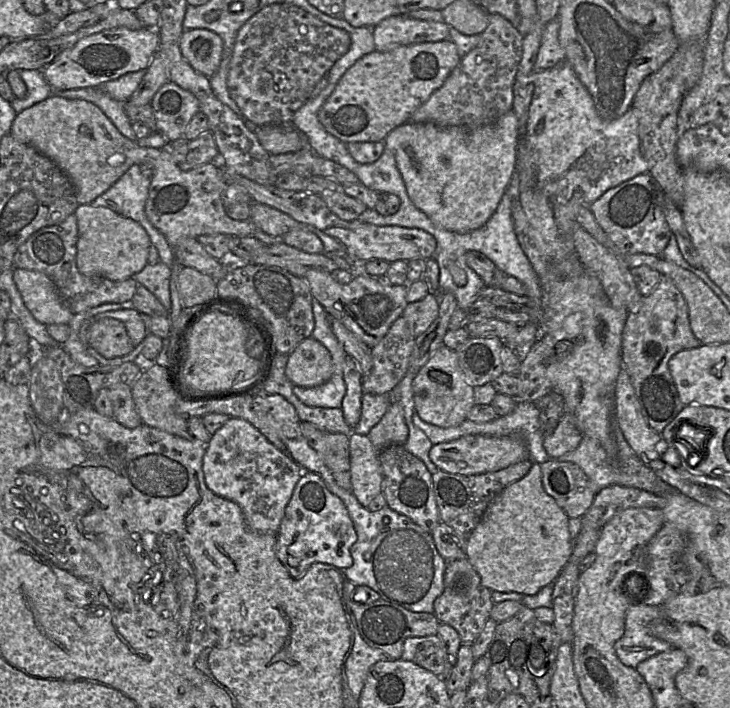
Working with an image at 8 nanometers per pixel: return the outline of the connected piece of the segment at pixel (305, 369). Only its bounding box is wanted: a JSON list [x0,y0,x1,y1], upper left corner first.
[285,336,333,387]

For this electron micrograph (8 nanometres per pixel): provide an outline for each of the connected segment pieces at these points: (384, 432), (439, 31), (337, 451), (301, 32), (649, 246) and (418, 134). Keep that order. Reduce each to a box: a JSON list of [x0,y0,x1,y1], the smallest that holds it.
[[367,403,409,450],[372,15,450,50],[300,422,352,491],[227,3,350,126],[589,173,673,254],[384,109,518,234]]

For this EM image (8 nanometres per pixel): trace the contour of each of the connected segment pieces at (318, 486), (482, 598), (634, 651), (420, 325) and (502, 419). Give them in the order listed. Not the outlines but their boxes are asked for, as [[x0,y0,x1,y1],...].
[[277,471,357,578],[434,558,494,645],[614,597,672,668],[402,293,440,337],[412,402,549,464]]

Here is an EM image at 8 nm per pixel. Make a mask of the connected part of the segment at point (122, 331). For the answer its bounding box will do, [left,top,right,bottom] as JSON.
[87,318,134,359]

